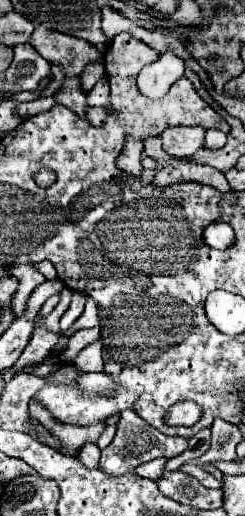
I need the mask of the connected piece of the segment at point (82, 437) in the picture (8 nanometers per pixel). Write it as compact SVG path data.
M30 401L30 415L38 419L58 441L58 451L70 457L76 457L80 449L86 443L96 443L100 433L106 429L104 423L90 425L90 427L72 427L72 425L62 425L58 423L44 407L40 407L36 401Z

